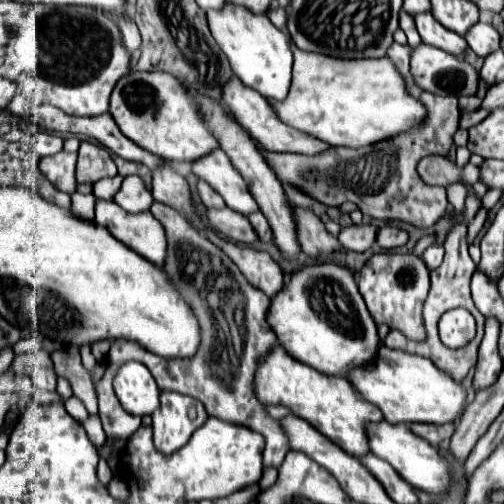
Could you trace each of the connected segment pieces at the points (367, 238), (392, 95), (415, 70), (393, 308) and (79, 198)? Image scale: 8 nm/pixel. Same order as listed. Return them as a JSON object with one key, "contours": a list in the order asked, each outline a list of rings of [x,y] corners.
{"contours":[[[[352,224],[348,228],[342,228],[338,240],[344,248],[356,250],[356,252],[366,252],[368,248],[374,246],[376,242],[378,228],[374,224]]],[[[292,42],[292,54],[294,54],[294,76],[292,76],[292,86],[286,96],[286,100],[278,102],[268,98],[268,104],[274,108],[276,116],[310,136],[316,136],[318,140],[330,144],[330,146],[348,146],[348,148],[362,148],[366,144],[374,144],[376,140],[384,140],[388,136],[400,134],[408,130],[410,126],[416,126],[418,122],[424,120],[426,108],[412,98],[406,88],[402,76],[392,68],[392,62],[388,58],[378,58],[378,60],[340,60],[332,56],[324,56],[318,52],[304,52],[296,48]]],[[[428,44],[412,50],[410,70],[422,90],[438,96],[472,96],[480,78],[468,62]]],[[[390,252],[374,254],[356,274],[356,284],[376,324],[386,324],[392,330],[400,330],[406,338],[416,342],[422,342],[426,338],[422,304],[430,290],[430,270],[420,256]]],[[[76,192],[72,196],[72,214],[80,220],[94,220],[94,196]]]]}

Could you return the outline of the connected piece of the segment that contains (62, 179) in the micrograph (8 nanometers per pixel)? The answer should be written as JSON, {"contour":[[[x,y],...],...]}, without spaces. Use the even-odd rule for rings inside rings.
{"contour":[[[58,152],[54,156],[46,156],[40,160],[40,168],[44,176],[62,192],[74,194],[76,192],[76,178],[74,178],[74,168],[76,168],[76,154],[70,152]]]}

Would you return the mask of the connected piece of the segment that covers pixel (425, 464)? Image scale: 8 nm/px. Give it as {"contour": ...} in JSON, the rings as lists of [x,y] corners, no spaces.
{"contour":[[[386,420],[382,422],[370,422],[366,426],[366,436],[368,436],[368,446],[370,452],[388,464],[414,488],[432,492],[432,494],[442,494],[450,486],[450,464],[446,458],[442,458],[436,448],[432,448],[426,440],[420,440],[406,424],[388,424]]]}

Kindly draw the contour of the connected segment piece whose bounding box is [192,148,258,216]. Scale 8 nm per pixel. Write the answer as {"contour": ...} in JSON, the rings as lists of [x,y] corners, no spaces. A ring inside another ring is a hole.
{"contour":[[[222,148],[212,150],[204,158],[196,160],[192,164],[192,172],[200,178],[206,180],[228,204],[228,208],[248,216],[250,212],[256,212],[256,200],[250,196],[248,186],[244,184],[244,178],[236,168],[232,168],[228,156],[224,154]]]}

